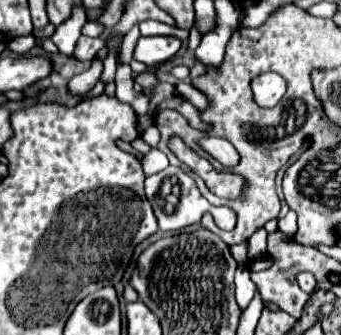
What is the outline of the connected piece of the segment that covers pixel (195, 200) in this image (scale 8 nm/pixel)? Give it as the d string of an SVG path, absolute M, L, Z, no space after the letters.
M167 167L145 179L145 193L155 211L161 231L179 231L191 223L199 223L203 215L203 195L199 193L193 177L189 177L181 167Z

